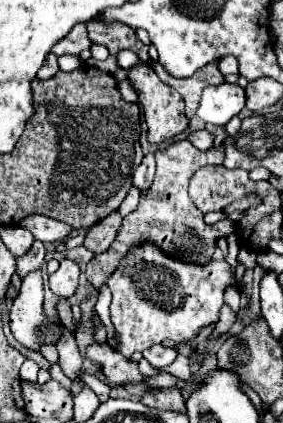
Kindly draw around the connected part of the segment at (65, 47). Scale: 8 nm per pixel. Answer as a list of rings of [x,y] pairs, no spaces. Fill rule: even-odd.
[[[77,23],[77,25],[69,31],[67,39],[61,39],[59,43],[55,43],[55,47],[51,47],[51,53],[55,53],[57,57],[59,57],[59,55],[65,55],[65,53],[79,55],[81,51],[89,49],[89,45],[91,45],[91,41],[89,41],[89,37],[87,37],[85,23]]]

